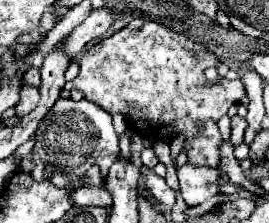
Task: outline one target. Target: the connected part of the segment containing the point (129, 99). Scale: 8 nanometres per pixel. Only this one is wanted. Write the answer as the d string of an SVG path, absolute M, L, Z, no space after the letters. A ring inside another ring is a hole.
M141 17L111 37L87 47L79 59L79 75L73 85L85 93L85 99L93 99L105 111L121 113L133 133L151 141L171 141L177 133L185 133L189 163L217 167L223 143L217 121L231 105L245 97L239 79L217 83L205 79L203 71L217 65L217 57L203 45L157 21ZM199 125L203 125L201 131L197 129Z

